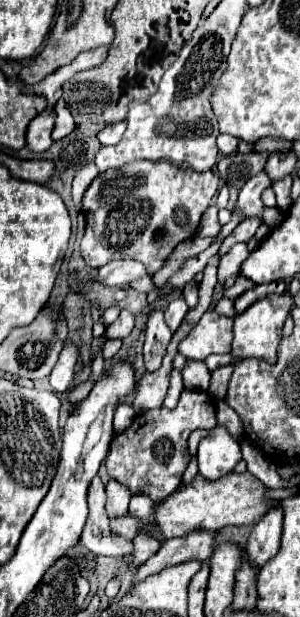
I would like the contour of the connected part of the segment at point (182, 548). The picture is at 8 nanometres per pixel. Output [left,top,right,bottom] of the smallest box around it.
[130,531,216,589]

